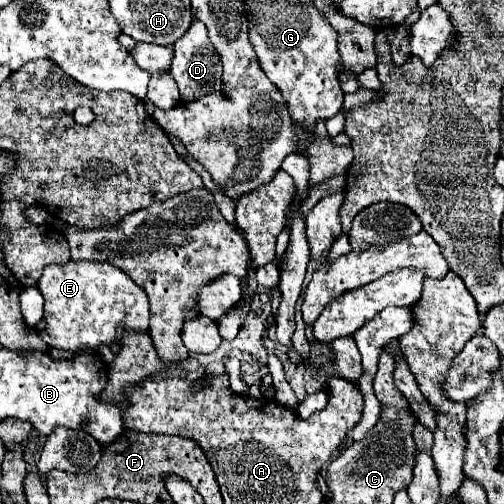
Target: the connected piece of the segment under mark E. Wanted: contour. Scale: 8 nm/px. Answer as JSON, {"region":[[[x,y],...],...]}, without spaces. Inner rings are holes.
{"region":[[[98,261],[48,265],[38,281],[38,289],[44,297],[44,319],[38,333],[48,347],[70,353],[78,353],[82,347],[98,351],[102,345],[110,347],[118,341],[118,327],[148,333],[148,295],[118,267]]]}

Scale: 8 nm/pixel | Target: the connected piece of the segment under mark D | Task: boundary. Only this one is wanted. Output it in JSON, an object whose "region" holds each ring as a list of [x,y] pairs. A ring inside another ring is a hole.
{"region":[[[192,21],[192,23],[194,25],[172,47],[174,49],[174,59],[172,59],[170,75],[174,77],[184,103],[196,101],[198,97],[204,97],[208,93],[216,93],[216,91],[222,89],[222,61],[220,61],[220,55],[212,47],[212,43],[206,35],[204,23],[202,21]]]}

